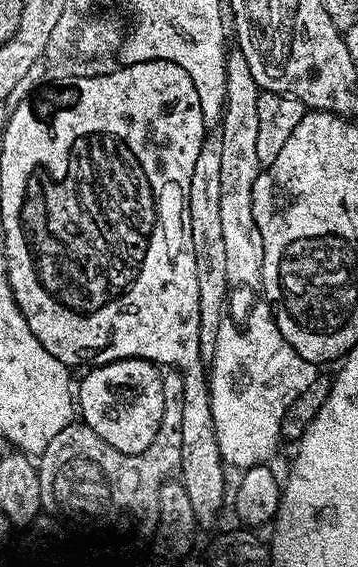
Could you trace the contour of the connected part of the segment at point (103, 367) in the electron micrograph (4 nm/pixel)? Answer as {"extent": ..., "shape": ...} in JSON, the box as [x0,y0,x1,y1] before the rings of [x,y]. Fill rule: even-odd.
{"extent":[75,359,164,454],"shape":[[[117,359],[114,363],[102,363],[88,368],[89,371],[75,387],[75,407],[86,427],[90,427],[109,445],[125,454],[139,454],[154,440],[156,430],[164,417],[164,394],[161,392],[162,372],[158,364],[147,359]]]}

